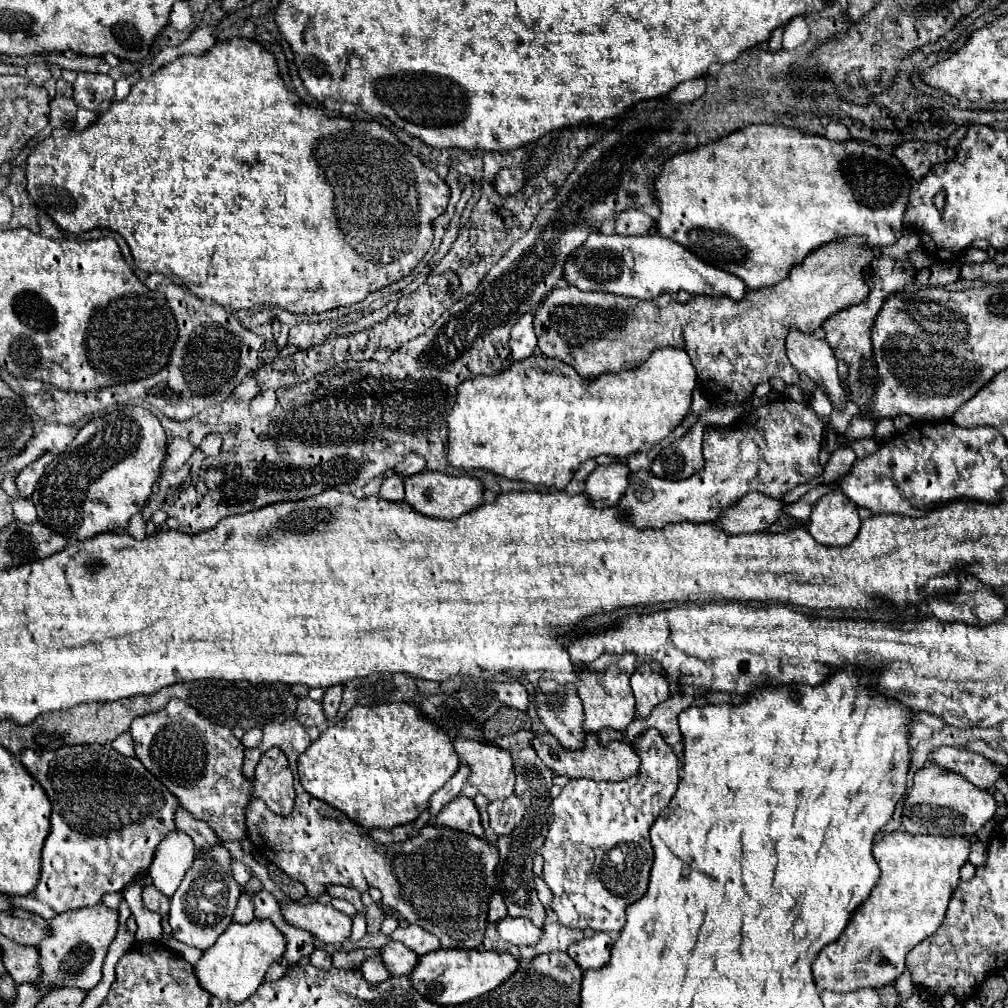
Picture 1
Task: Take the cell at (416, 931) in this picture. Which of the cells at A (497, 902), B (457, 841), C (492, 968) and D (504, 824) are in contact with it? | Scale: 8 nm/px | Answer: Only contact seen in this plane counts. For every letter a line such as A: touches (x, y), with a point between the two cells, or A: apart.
A: apart
B: touches (425, 930)
C: touches (430, 952)
D: apart

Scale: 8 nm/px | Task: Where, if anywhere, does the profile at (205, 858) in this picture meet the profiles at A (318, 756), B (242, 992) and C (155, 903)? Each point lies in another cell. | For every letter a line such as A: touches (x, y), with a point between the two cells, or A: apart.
A: apart
B: touches (217, 937)
C: touches (169, 906)

